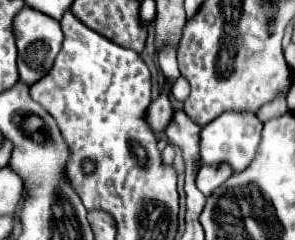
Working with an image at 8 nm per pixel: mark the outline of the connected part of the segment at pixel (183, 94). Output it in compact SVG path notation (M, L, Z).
M178 77L170 93L174 95L176 101L184 101L184 99L190 95L190 85L188 85L188 81L186 81L184 77Z

